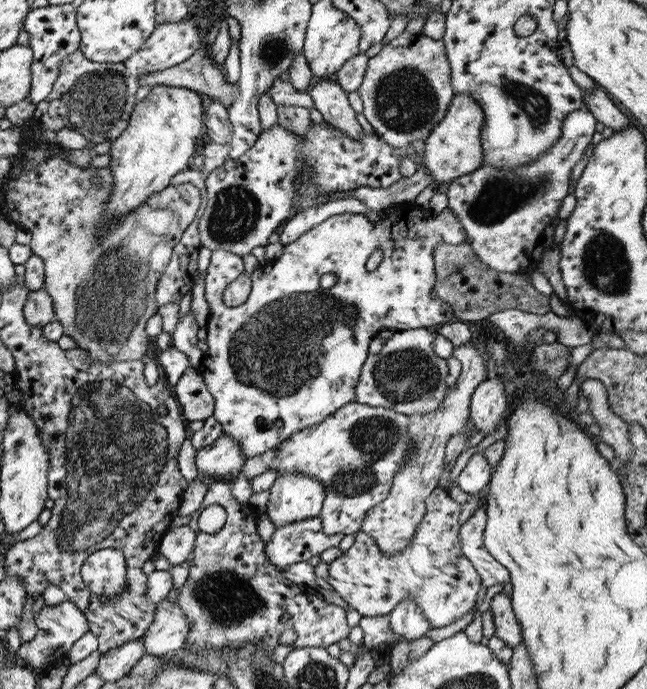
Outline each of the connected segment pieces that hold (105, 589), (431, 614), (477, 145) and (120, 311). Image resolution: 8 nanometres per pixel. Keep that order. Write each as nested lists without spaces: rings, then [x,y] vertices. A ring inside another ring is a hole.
[[[116,549],[97,550],[83,562],[81,577],[95,595],[105,599],[119,597],[127,591],[125,556]]]
[[[436,488],[424,503],[426,503],[426,512],[416,529],[415,537],[400,554],[384,554],[378,548],[376,541],[360,530],[354,544],[343,555],[329,563],[329,571],[326,573],[328,584],[350,609],[356,610],[362,617],[390,614],[404,599],[414,599],[428,619],[429,628],[437,629],[460,620],[475,607],[478,592],[483,584],[478,571],[463,553],[460,544],[459,516],[463,506],[455,502],[445,488]]]
[[[458,93],[453,96],[445,117],[424,140],[423,162],[418,166],[426,167],[433,178],[433,185],[444,188],[460,175],[470,174],[480,168],[484,160],[481,130],[485,114],[480,103],[469,94]]]
[[[58,154],[52,158],[46,158],[40,164],[34,165],[26,169],[25,163],[18,160],[14,170],[10,173],[9,178],[3,183],[3,188],[7,190],[6,200],[6,215],[7,220],[15,223],[19,228],[26,229],[32,234],[30,245],[31,251],[34,255],[39,256],[45,264],[45,283],[43,289],[52,297],[54,303],[55,320],[62,323],[63,334],[71,336],[77,342],[76,350],[86,351],[88,364],[96,364],[96,362],[112,362],[112,360],[122,359],[124,362],[134,362],[134,360],[141,360],[146,355],[148,344],[150,344],[150,336],[144,331],[146,322],[158,312],[159,304],[156,300],[156,287],[159,282],[161,274],[168,268],[174,247],[180,242],[184,231],[195,222],[196,213],[203,206],[201,194],[198,188],[192,183],[184,183],[176,186],[165,186],[161,191],[156,191],[151,194],[143,205],[137,206],[122,217],[115,225],[111,226],[105,233],[100,236],[95,233],[95,225],[99,224],[105,216],[105,202],[109,199],[109,194],[113,191],[113,174],[111,166],[95,167],[90,164],[90,167],[84,168],[76,166],[71,161],[60,158]],[[93,176],[99,176],[104,184],[99,184],[97,188],[89,188],[89,180]]]

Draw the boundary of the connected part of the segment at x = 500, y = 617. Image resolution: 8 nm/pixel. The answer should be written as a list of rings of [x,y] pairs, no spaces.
[[[496,592],[491,599],[489,610],[492,611],[495,624],[495,636],[514,648],[523,640],[520,623],[514,614],[510,595]]]

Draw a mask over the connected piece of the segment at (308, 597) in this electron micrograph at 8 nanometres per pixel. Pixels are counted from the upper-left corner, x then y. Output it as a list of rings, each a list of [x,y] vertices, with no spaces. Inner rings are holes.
[[[231,480],[210,481],[204,502],[193,513],[194,520],[189,527],[196,531],[193,559],[190,565],[190,574],[181,586],[180,595],[176,602],[182,607],[188,617],[188,637],[184,649],[199,653],[208,649],[241,649],[244,645],[252,643],[257,649],[269,652],[274,662],[282,664],[290,654],[291,648],[320,647],[327,648],[350,635],[350,628],[346,621],[346,609],[324,601],[320,589],[314,586],[293,583],[274,566],[265,555],[265,544],[258,534],[257,518],[260,511],[250,504],[236,502],[230,490]],[[212,505],[223,506],[227,512],[224,526],[218,532],[209,535],[199,529],[196,520],[202,511]],[[285,630],[293,630],[298,636],[292,646],[280,644],[280,635]]]

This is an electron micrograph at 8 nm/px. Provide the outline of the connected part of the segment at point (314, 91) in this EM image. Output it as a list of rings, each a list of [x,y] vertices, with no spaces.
[[[317,79],[308,88],[314,107],[323,120],[345,132],[351,139],[357,139],[362,127],[348,101],[347,92],[334,79]]]

